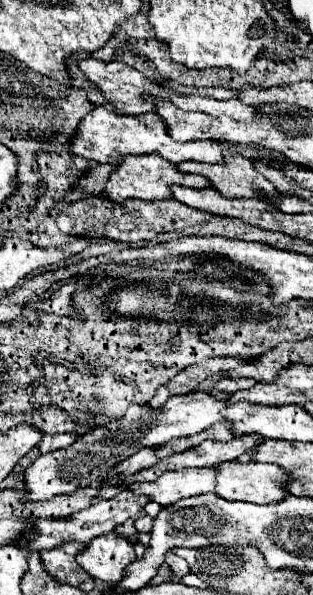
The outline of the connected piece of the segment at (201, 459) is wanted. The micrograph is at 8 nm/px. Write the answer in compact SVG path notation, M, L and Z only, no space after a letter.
M245 434L245 436L237 436L231 442L213 442L213 440L205 440L199 446L177 454L177 468L185 468L185 466L219 466L219 462L229 462L233 458L239 458L243 452L247 452L249 448L261 444L263 440L257 434Z

